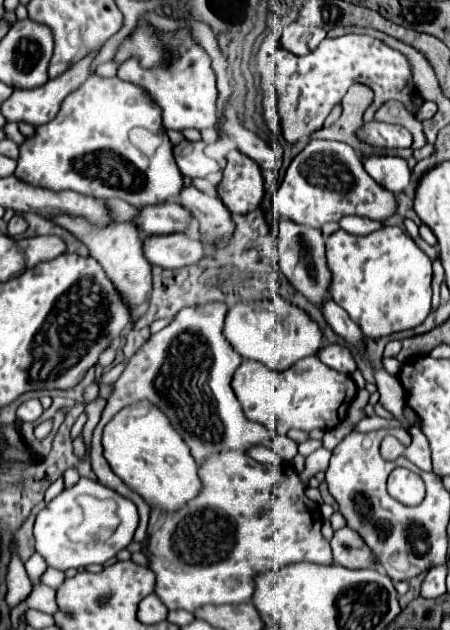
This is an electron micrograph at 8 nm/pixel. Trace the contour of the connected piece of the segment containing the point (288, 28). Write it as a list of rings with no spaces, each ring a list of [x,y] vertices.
[[[296,21],[280,25],[278,33],[280,33],[282,47],[286,51],[294,53],[294,55],[308,55],[326,37],[324,29],[320,29],[320,27],[302,27]]]

